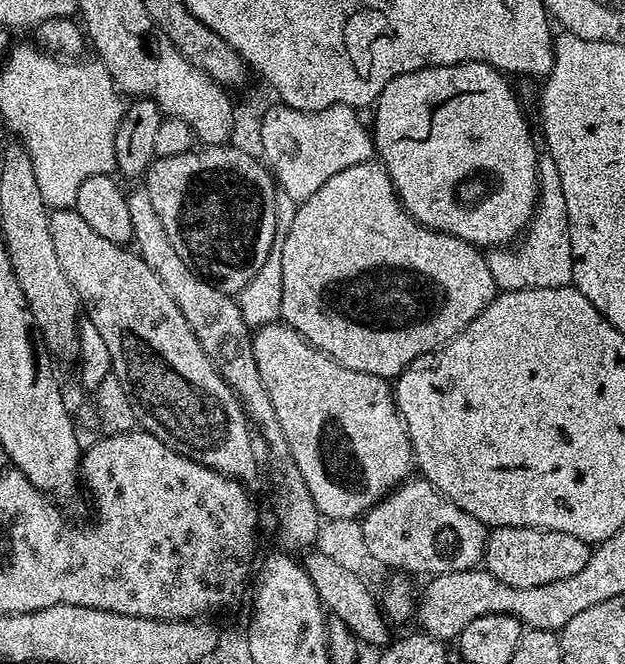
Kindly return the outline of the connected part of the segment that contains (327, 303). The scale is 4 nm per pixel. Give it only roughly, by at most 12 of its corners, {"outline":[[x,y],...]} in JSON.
{"outline":[[383,164],[299,201],[280,320],[395,378],[494,299]]}

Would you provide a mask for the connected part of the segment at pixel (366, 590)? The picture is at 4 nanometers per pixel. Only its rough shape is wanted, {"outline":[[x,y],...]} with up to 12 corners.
{"outline":[[313,549],[303,557],[325,609],[363,645],[389,621],[365,577]]}

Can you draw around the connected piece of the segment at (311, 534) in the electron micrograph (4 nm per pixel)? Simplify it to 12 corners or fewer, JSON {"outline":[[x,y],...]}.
{"outline":[[147,187],[126,195],[136,255],[268,447],[281,530],[322,517],[278,426],[239,303],[182,262]]}

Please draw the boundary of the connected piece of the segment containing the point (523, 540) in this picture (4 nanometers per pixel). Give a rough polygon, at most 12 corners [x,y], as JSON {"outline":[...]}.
{"outline":[[494,528],[483,567],[506,586],[546,586],[592,548],[545,528]]}

